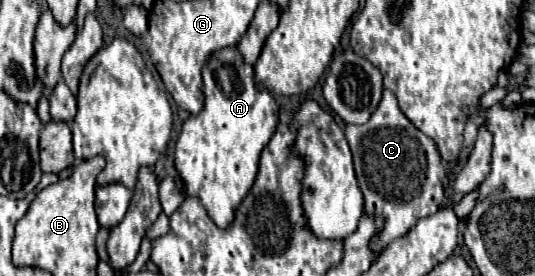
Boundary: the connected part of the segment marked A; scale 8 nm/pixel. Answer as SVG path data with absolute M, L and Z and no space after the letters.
M224 48L216 52L204 66L202 80L204 80L204 108L196 118L192 116L184 122L176 142L174 166L184 182L186 196L200 198L212 222L220 228L228 228L232 224L236 208L240 206L240 202L254 184L260 152L270 142L278 124L278 106L270 92L256 88L254 70L250 64L242 62L242 56L236 48Z

